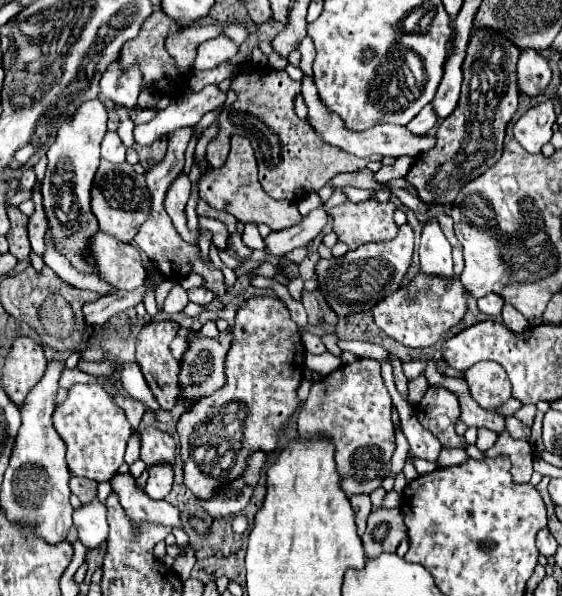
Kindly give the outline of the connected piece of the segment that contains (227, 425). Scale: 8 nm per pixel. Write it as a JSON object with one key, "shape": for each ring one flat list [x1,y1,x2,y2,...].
{"shape":[[253,298,241,302,235,318,233,344,225,358,225,386,211,396,205,396,181,414,177,424,177,434,181,442,179,456,183,460,185,486,199,498,209,498,211,492,229,480,235,480,245,470,245,458,255,450,275,450,277,430,287,422,287,418,299,406,297,388,303,380,303,360,305,348,301,344,299,326,289,318,285,304,277,298]]}

